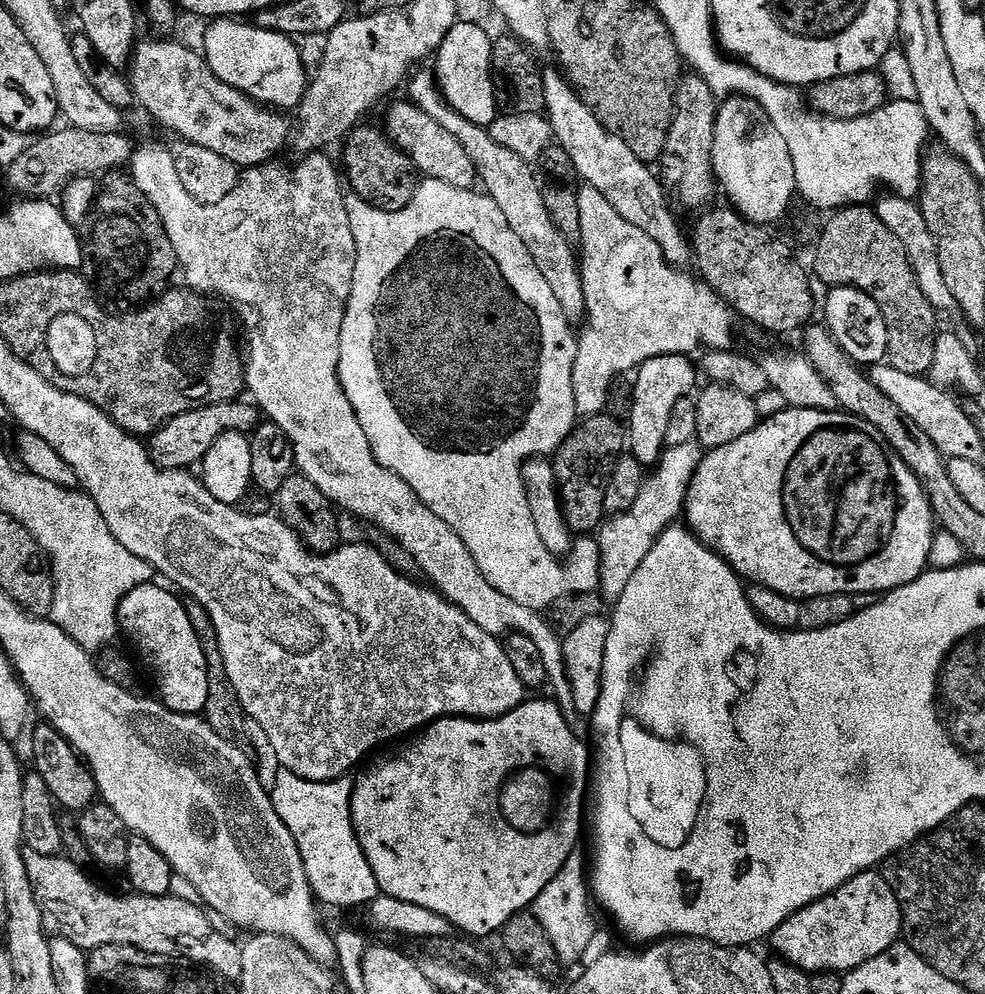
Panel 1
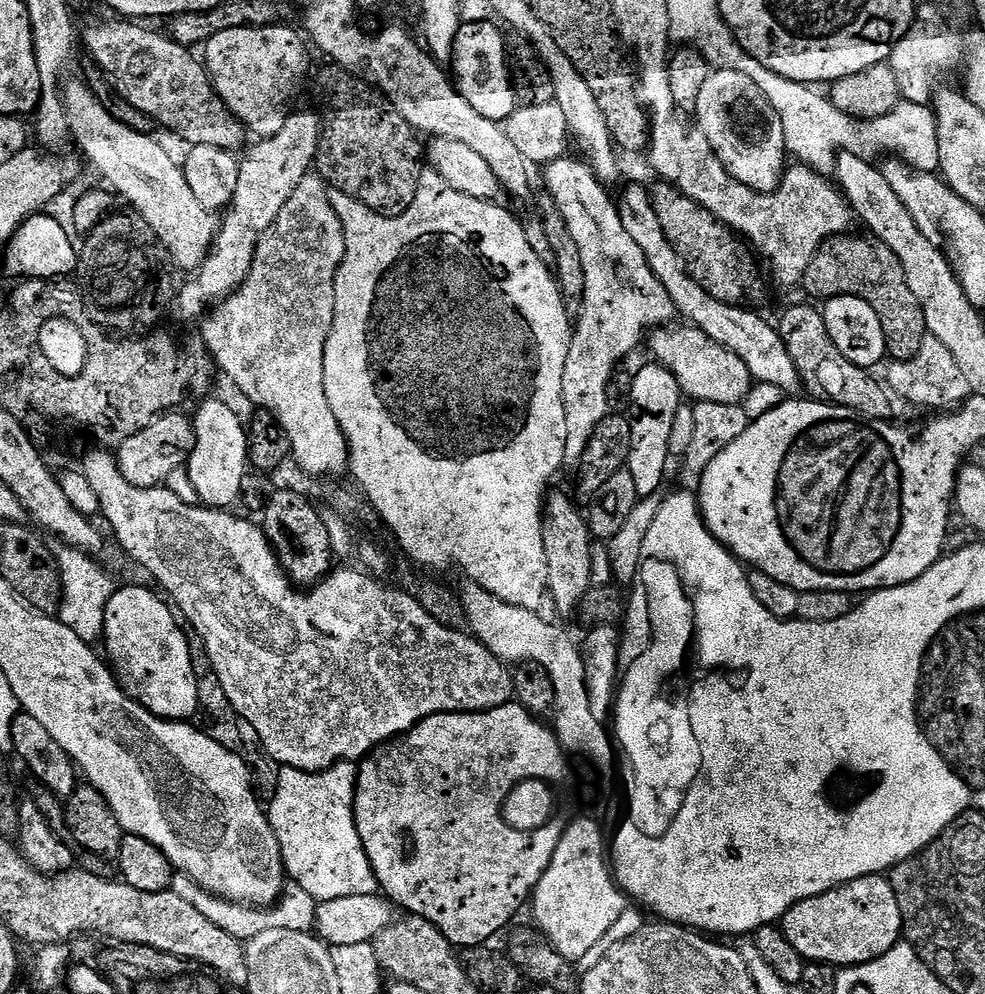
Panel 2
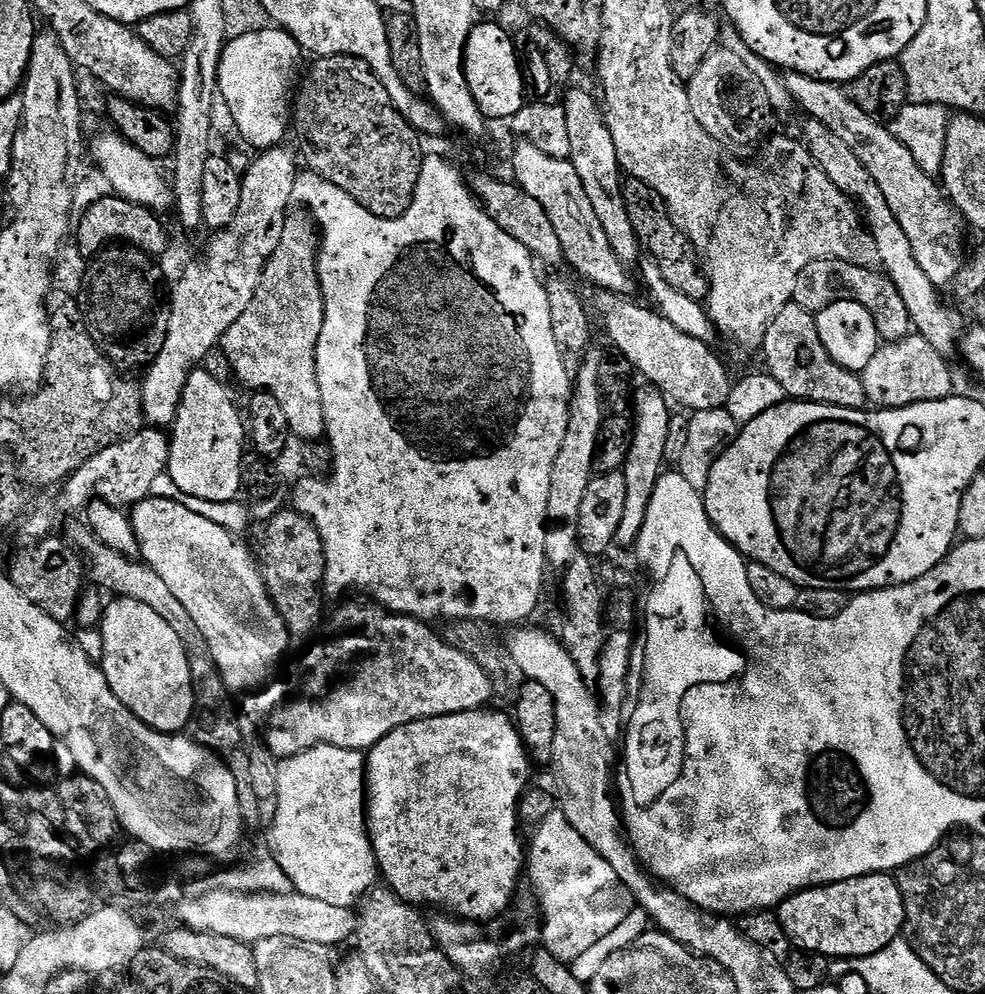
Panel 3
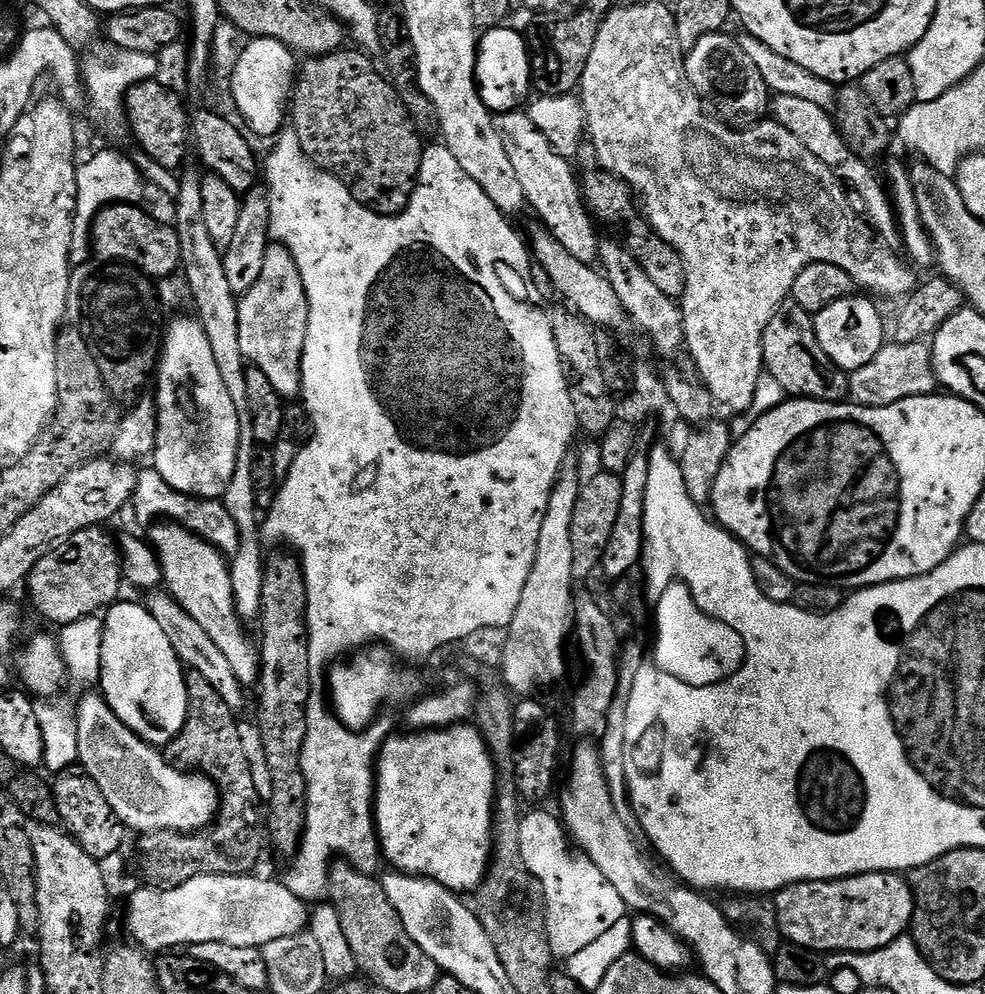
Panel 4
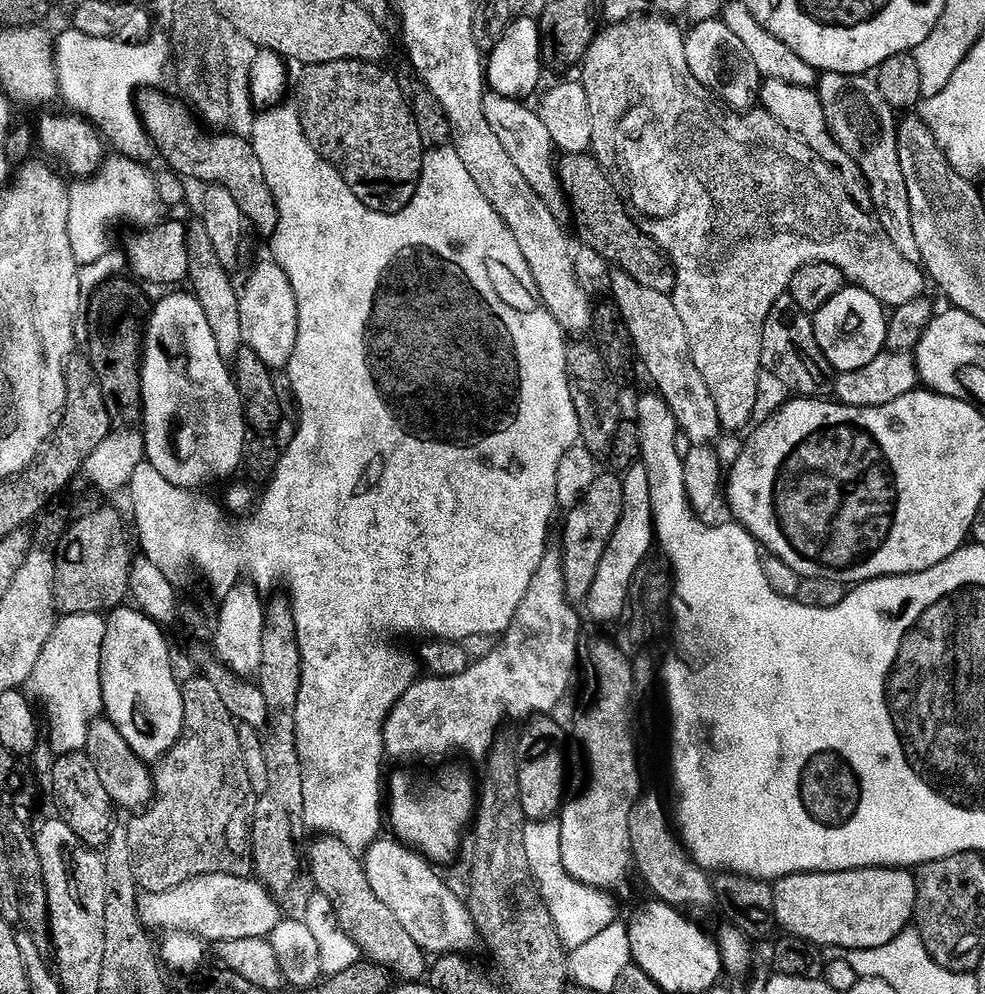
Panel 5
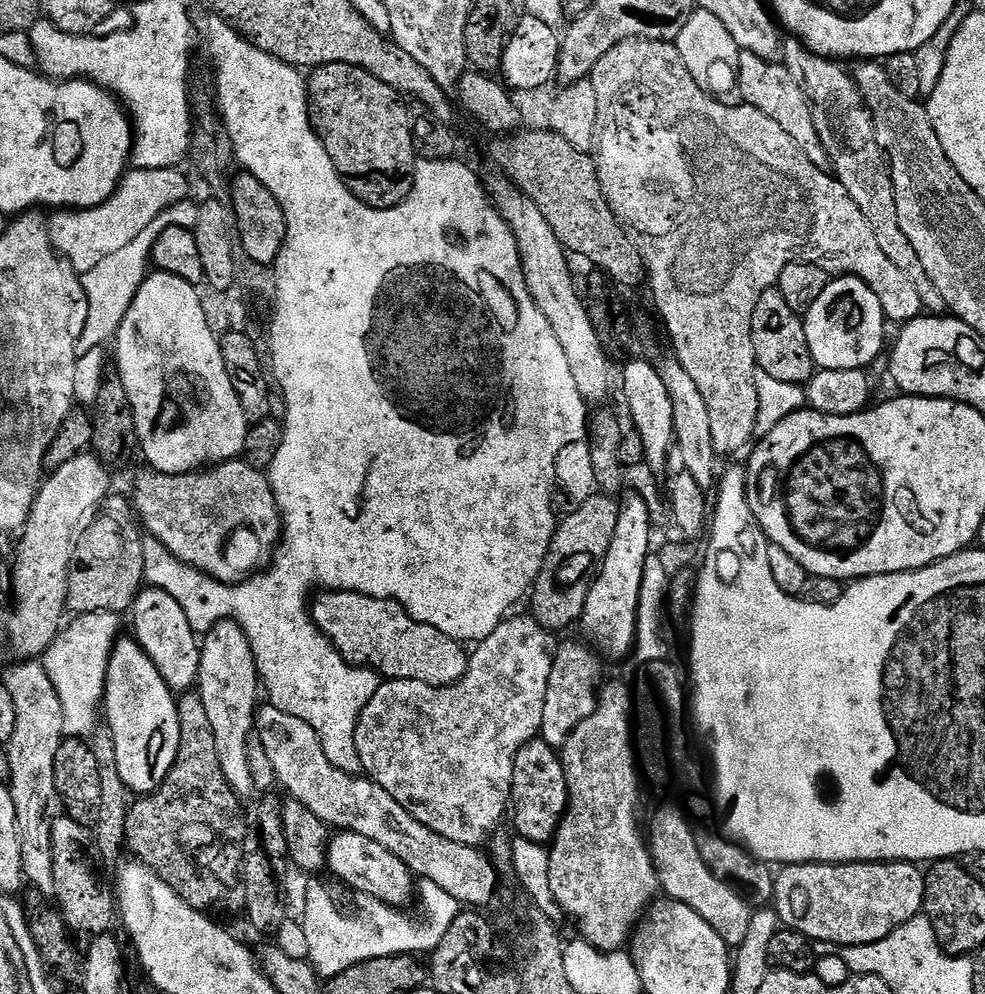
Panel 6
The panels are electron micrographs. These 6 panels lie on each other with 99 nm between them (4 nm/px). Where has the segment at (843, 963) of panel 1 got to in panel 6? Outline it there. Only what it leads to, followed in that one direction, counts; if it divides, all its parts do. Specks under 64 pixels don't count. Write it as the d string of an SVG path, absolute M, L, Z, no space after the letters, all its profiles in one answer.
M912 862L891 863L855 863L855 864L786 864L776 872L776 899L774 909L779 916L779 923L785 928L793 928L801 932L806 939L824 944L836 944L835 946L851 946L853 944L869 944L886 938L898 926L910 922L910 918L921 915L924 907L924 878L925 873L919 872L917 865Z

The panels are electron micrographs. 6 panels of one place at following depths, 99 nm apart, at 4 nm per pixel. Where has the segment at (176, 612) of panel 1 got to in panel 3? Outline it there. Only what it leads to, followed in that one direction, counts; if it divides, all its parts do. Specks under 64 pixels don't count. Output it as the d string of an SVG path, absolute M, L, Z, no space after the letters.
M125 596L109 601L103 609L98 630L102 634L102 667L110 690L114 690L118 702L146 722L146 726L169 734L183 733L196 708L189 649L146 602L134 602Z

